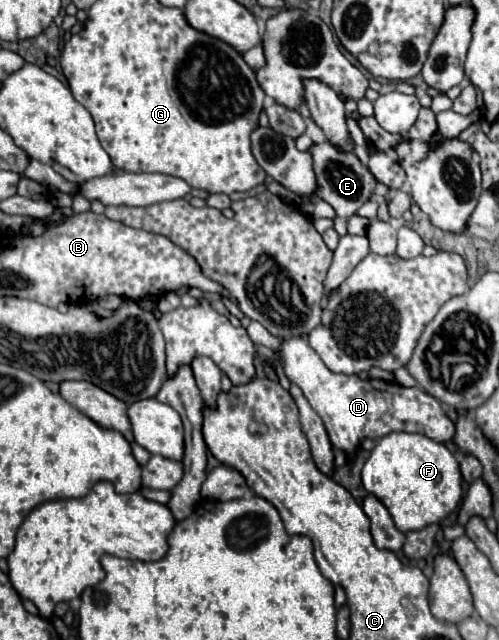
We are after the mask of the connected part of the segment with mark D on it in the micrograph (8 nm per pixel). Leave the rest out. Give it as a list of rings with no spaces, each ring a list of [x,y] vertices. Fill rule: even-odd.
[[[282,338],[278,366],[286,378],[296,384],[316,414],[322,418],[334,448],[352,456],[364,438],[382,438],[388,432],[418,432],[436,442],[450,442],[454,436],[454,422],[446,418],[442,404],[420,388],[404,388],[400,384],[386,384],[384,380],[360,380],[358,376],[334,374],[326,368],[320,356],[310,348],[306,338]]]

